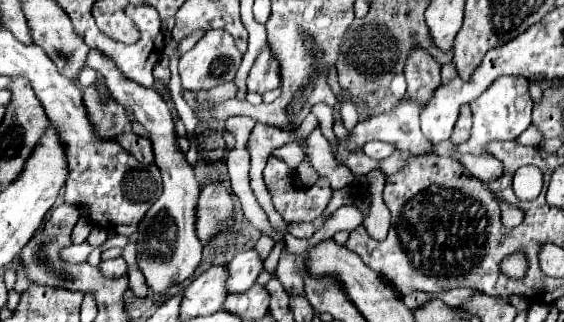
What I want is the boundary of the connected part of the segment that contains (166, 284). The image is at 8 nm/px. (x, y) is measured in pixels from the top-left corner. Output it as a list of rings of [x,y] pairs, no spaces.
[[[91,49],[87,53],[87,65],[93,67],[105,79],[109,91],[127,109],[127,113],[131,113],[149,131],[149,139],[155,151],[155,163],[159,165],[163,175],[163,193],[139,223],[137,257],[139,257],[139,269],[143,271],[147,285],[155,293],[165,293],[173,283],[189,279],[201,261],[203,245],[197,239],[197,227],[195,227],[199,181],[195,179],[193,169],[185,161],[185,155],[175,145],[173,119],[161,95],[153,87],[143,87],[135,81],[127,81],[127,77],[123,77],[115,61],[111,61],[111,57],[101,53],[99,49]]]

